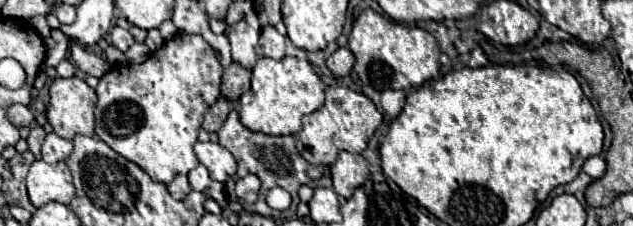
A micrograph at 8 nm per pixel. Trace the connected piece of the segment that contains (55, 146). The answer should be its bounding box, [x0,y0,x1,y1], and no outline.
[41,132,73,164]

